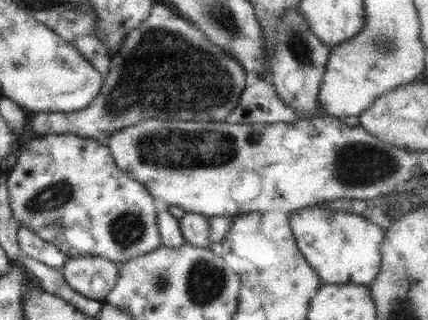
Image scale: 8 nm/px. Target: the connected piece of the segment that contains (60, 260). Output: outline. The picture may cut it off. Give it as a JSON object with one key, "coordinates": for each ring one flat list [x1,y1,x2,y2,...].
{"coordinates":[[23,223,19,224,18,244,24,255,51,268,61,269,68,259,63,252,59,251,58,247,43,241,30,227,23,225]]}

